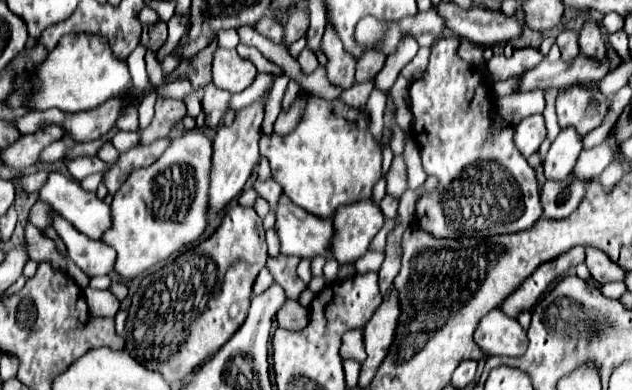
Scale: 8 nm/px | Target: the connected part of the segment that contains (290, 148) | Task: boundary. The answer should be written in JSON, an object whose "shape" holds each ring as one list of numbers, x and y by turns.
{"shape":[[311,97,297,129,289,135,261,133,259,149,269,159,273,179,283,187,283,193,295,205,321,219,331,219,343,205,371,199,373,185,381,179,383,159,379,145,369,133,369,121,339,99,327,107,325,99]]}

